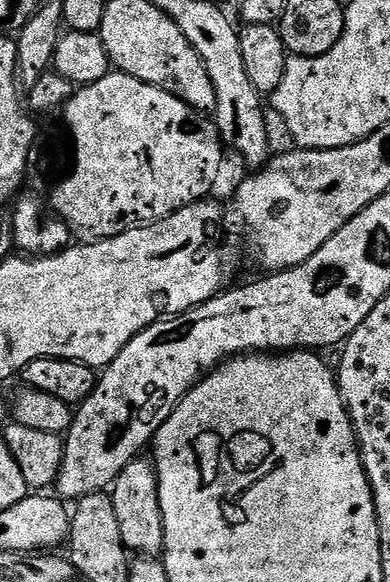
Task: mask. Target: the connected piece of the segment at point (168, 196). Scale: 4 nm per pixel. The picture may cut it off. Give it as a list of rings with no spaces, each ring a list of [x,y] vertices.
[[[112,70],[105,78],[99,79],[95,83],[86,84],[80,87],[75,95],[71,97],[61,114],[67,120],[69,132],[65,132],[61,146],[55,156],[55,166],[64,172],[47,172],[47,181],[41,184],[47,202],[51,205],[51,211],[59,217],[70,228],[72,237],[79,242],[90,242],[92,240],[104,240],[113,238],[117,234],[127,232],[136,226],[150,224],[156,220],[165,220],[172,216],[177,210],[181,210],[190,204],[198,204],[204,198],[210,197],[211,187],[217,179],[217,174],[225,159],[225,145],[219,135],[218,123],[210,115],[199,112],[195,108],[188,106],[184,100],[177,99],[173,94],[161,90],[152,84],[141,82],[129,74]]]

